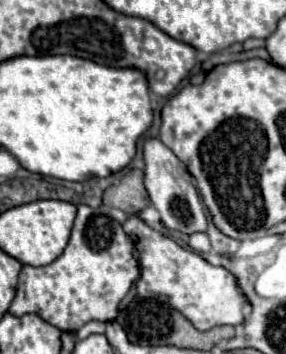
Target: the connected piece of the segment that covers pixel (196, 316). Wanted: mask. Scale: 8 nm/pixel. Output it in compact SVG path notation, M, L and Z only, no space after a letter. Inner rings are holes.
M131 214L123 222L123 230L131 234L135 248L139 250L141 278L137 280L137 294L141 298L159 299L166 296L171 306L189 318L197 330L209 330L221 324L237 326L243 322L245 316L241 308L247 298L225 268L217 268L197 252L185 250L175 240L147 226L137 214Z

